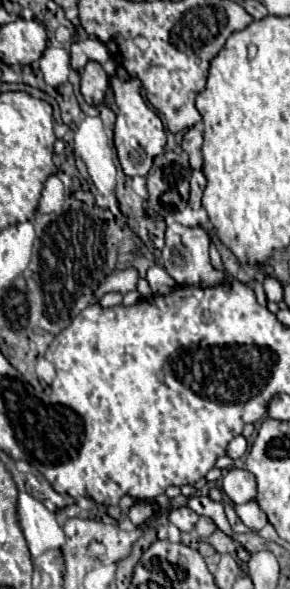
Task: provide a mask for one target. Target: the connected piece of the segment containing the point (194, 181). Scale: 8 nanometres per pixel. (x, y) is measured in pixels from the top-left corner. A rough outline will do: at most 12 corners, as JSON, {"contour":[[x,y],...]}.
{"contour":[[192,171],[190,207],[200,209],[204,187],[204,173]]}

